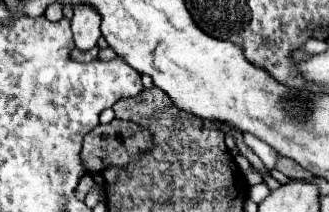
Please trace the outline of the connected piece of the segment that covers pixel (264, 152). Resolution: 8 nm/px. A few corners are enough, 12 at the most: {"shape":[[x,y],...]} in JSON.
{"shape":[[243,133],[243,143],[265,163],[275,169],[279,153],[261,139]]}

